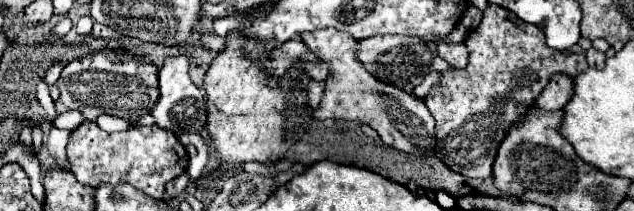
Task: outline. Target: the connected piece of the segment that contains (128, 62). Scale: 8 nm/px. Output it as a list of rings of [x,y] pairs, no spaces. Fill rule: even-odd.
[[[101,50],[71,60],[57,80],[57,86],[61,90],[61,96],[55,102],[57,114],[79,110],[83,118],[91,122],[95,122],[99,114],[111,114],[131,122],[131,126],[135,126],[141,116],[149,114],[159,96],[157,66],[151,64],[147,58],[135,58],[129,54],[125,54],[121,64],[115,64],[113,58],[117,56],[107,56],[107,52]]]

